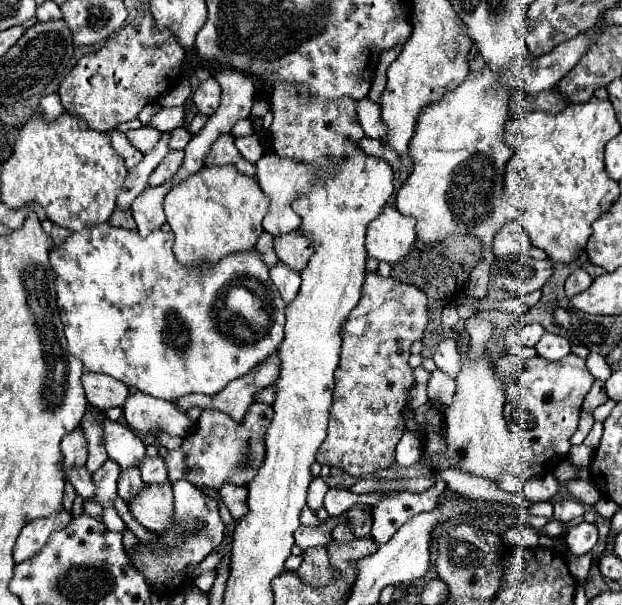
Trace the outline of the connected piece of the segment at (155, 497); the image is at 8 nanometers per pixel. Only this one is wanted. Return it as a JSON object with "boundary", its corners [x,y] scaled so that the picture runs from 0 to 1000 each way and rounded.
{"boundary":[[[273,798],[232,802],[206,831],[215,858],[241,878],[270,878],[277,871],[277,808]]]}

